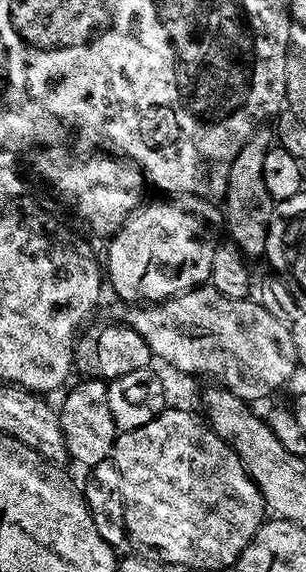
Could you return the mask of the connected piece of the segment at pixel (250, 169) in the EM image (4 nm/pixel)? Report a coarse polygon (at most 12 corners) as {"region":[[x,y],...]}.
{"region":[[259,128],[240,148],[224,195],[224,230],[247,260],[266,252],[275,200],[264,185],[274,142]]}

